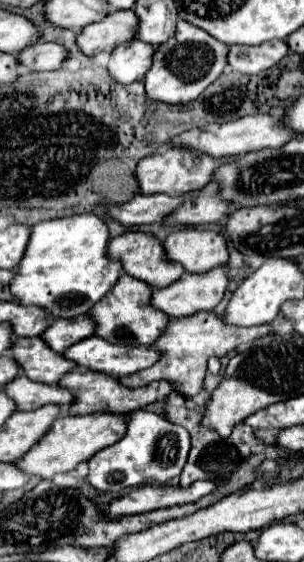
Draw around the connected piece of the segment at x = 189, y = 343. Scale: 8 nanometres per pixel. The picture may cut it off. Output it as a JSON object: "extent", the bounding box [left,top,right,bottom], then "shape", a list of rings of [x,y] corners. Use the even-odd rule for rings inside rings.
{"extent":[118,312,270,398],"shape":[[[198,312],[198,314],[192,314],[192,316],[170,320],[164,334],[152,346],[154,350],[160,352],[160,360],[150,368],[144,368],[136,374],[120,378],[118,382],[126,388],[142,388],[142,386],[146,386],[154,380],[168,380],[178,394],[192,398],[202,390],[208,358],[212,358],[212,356],[222,358],[230,350],[238,348],[238,344],[252,342],[252,340],[256,340],[260,336],[266,336],[266,334],[270,334],[270,326],[254,326],[254,328],[226,326],[222,322],[222,318],[212,314],[212,312]]]}

